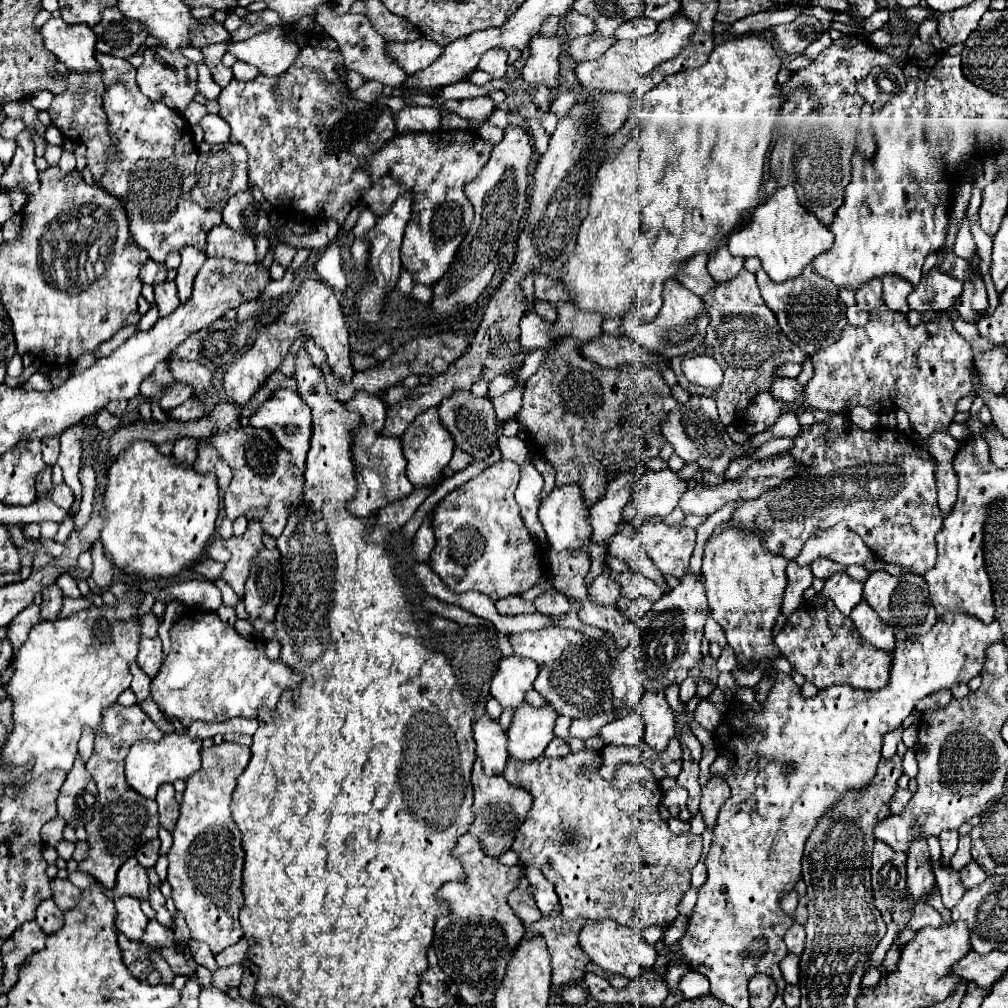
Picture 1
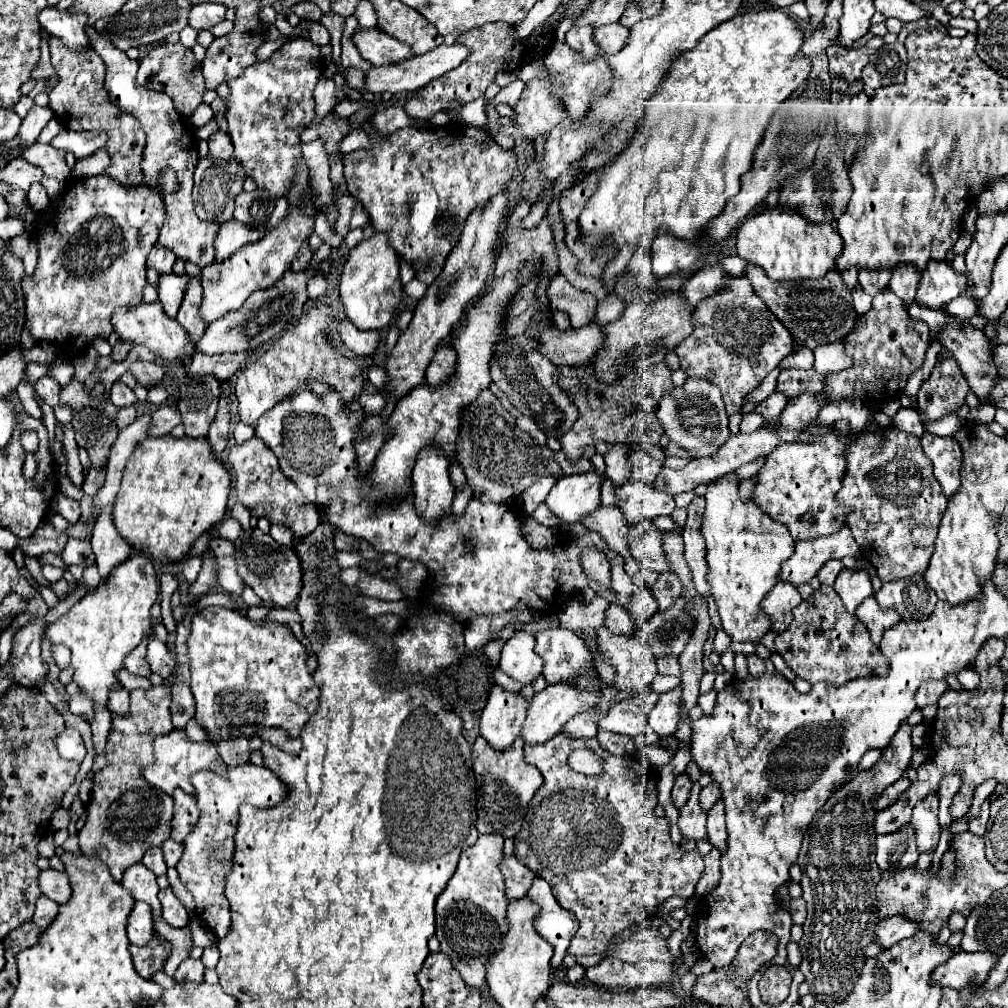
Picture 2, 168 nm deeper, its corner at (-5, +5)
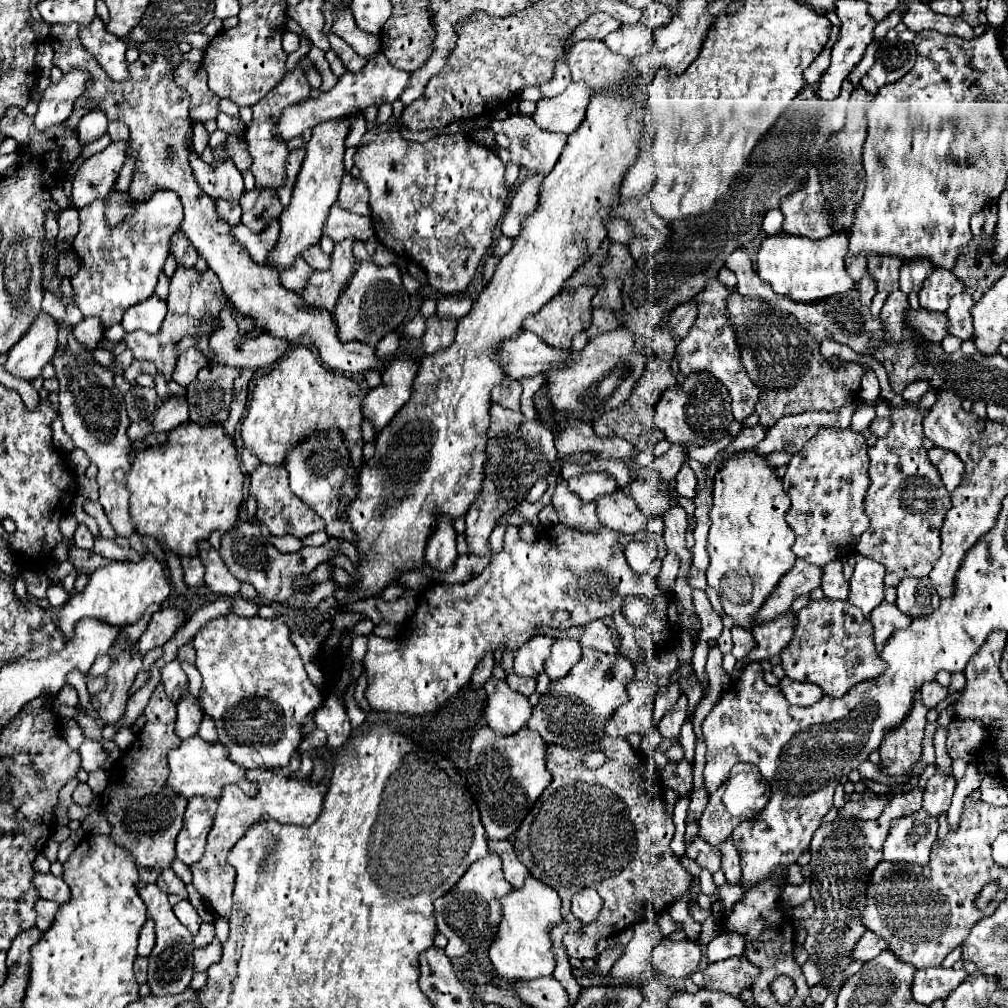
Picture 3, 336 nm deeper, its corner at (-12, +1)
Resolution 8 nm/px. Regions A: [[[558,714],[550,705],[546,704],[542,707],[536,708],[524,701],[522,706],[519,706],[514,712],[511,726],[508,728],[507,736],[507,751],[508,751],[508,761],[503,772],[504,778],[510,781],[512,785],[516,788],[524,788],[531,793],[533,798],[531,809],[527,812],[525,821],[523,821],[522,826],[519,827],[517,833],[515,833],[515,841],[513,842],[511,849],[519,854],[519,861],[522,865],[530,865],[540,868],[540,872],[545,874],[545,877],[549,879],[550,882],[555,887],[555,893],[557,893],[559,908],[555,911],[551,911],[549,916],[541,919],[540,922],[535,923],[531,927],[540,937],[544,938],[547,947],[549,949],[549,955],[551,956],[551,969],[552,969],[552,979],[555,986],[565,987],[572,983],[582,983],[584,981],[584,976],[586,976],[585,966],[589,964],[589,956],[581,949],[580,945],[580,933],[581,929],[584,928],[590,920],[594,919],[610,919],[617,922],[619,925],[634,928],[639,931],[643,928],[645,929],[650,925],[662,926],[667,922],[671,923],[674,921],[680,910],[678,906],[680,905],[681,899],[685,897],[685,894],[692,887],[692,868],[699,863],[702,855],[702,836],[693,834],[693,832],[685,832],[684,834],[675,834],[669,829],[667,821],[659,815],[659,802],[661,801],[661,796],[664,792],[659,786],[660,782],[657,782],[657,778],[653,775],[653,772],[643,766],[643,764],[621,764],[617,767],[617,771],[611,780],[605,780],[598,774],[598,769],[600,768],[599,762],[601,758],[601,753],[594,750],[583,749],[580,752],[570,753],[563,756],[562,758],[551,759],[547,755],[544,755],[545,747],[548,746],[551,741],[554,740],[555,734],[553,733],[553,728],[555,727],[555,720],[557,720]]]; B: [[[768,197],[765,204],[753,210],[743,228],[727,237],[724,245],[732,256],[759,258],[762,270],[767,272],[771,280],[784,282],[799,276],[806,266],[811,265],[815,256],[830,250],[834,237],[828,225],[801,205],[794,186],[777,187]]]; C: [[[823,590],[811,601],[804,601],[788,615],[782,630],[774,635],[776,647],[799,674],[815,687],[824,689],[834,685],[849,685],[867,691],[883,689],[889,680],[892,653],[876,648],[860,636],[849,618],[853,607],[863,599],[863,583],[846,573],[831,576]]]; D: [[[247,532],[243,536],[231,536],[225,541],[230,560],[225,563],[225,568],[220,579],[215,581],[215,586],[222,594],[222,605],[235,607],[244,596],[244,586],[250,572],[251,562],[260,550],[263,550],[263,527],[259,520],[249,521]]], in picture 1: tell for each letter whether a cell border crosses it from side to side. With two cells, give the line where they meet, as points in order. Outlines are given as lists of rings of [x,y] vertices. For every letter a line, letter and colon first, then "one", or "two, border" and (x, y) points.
A: two, border (543, 755), (538, 755), (529, 761), (508, 759)
B: one
C: two, border (819, 594), (826, 596), (848, 617)
D: two, border (220, 579), (231, 588), (241, 598)

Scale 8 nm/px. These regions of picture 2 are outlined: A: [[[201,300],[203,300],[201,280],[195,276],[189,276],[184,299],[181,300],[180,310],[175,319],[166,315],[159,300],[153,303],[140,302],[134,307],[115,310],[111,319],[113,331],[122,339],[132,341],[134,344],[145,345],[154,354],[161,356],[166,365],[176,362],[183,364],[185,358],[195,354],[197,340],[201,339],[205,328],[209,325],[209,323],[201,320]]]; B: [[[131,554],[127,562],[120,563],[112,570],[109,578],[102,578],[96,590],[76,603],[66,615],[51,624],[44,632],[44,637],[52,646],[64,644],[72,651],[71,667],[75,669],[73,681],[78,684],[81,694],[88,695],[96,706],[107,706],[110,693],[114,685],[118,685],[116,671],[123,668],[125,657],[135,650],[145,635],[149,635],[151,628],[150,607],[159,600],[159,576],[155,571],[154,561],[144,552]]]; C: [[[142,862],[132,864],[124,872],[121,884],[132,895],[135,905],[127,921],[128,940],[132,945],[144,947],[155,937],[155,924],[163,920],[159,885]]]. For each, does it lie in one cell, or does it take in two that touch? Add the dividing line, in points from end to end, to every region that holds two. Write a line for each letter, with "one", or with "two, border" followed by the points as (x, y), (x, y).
A: two, border (174, 320), (183, 328), (188, 340), (194, 346)
B: one
C: two, border (135, 900), (145, 902), (149, 906), (151, 920), (154, 924)

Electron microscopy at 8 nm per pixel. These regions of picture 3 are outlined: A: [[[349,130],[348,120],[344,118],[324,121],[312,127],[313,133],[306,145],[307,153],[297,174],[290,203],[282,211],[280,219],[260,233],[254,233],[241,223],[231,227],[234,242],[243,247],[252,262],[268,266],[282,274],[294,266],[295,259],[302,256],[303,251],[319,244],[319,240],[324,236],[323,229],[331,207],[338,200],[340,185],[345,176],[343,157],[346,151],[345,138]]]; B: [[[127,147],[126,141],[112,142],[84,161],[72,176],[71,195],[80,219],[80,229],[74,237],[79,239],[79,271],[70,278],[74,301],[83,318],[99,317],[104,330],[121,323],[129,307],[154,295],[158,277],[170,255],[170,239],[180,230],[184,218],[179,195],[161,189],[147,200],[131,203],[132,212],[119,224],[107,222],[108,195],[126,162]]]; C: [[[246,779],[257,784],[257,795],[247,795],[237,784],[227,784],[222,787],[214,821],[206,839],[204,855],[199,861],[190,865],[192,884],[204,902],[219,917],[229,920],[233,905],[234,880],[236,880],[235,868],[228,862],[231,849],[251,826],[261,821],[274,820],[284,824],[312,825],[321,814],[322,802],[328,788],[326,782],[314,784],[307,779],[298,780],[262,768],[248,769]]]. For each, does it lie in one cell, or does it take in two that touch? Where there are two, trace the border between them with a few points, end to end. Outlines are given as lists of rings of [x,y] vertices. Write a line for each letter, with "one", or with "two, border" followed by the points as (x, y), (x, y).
A: two, border (279, 221), (279, 234), (276, 242), (267, 252), (266, 265)
B: two, border (107, 198), (95, 198), (78, 210)
C: one

